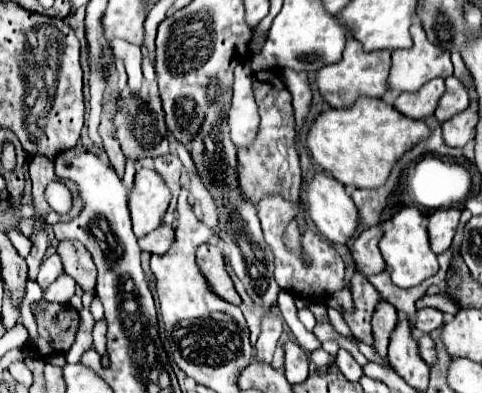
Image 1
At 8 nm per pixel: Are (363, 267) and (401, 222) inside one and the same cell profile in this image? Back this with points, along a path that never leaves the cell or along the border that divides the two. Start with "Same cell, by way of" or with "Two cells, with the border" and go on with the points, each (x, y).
Two cells, with the border (385, 225), (383, 237), (379, 242), (379, 248), (382, 257), (386, 262), (387, 268)

